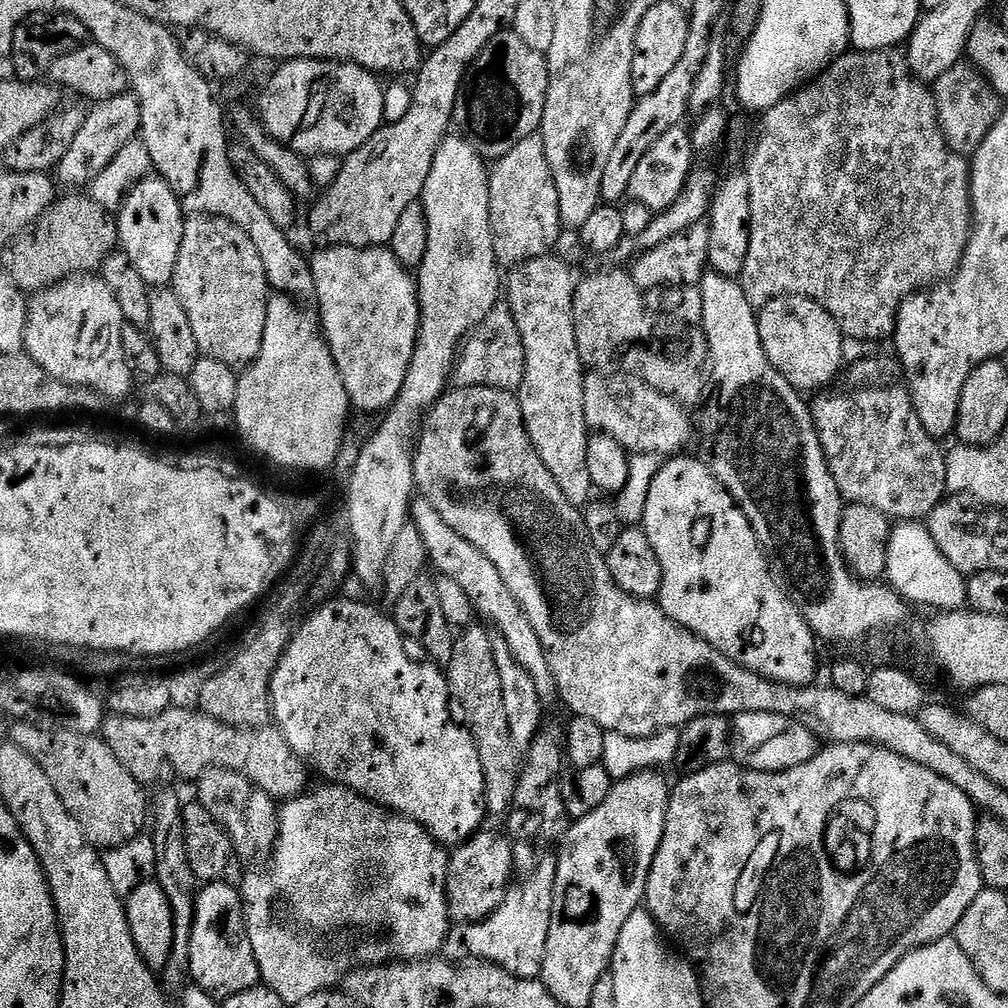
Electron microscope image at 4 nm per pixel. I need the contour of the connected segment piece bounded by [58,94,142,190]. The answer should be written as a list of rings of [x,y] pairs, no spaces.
[[[125,94],[115,96],[109,100],[99,101],[93,112],[89,111],[82,122],[82,130],[74,138],[74,146],[66,150],[66,158],[62,158],[58,169],[61,185],[69,184],[69,189],[84,190],[96,181],[110,162],[118,158],[118,150],[126,146],[132,140],[137,139],[140,134],[140,123],[142,122],[142,110],[140,101],[135,95]]]

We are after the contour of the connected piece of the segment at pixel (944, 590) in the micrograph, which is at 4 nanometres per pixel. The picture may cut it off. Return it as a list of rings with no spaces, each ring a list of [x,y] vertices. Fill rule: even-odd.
[[[900,522],[892,529],[888,543],[887,583],[909,605],[921,604],[924,608],[940,608],[941,613],[959,612],[968,598],[966,578],[954,570],[946,560],[937,543],[931,538],[927,527],[920,522]]]

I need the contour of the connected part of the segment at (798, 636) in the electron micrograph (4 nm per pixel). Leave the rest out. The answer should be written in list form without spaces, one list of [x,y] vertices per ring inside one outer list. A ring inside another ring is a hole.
[[[680,454],[657,471],[646,500],[642,530],[650,538],[650,546],[654,546],[654,554],[658,554],[658,562],[664,571],[664,585],[658,597],[660,609],[675,624],[690,630],[738,666],[767,680],[798,688],[817,683],[816,633],[793,606],[781,581],[774,575],[746,514],[736,505],[736,499],[720,485],[718,478],[714,478],[703,459],[691,460],[688,454]]]

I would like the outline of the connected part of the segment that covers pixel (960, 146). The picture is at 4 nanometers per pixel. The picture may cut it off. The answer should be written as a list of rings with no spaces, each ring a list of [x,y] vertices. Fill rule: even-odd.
[[[966,62],[956,64],[941,78],[934,81],[933,96],[939,108],[943,136],[952,152],[971,158],[984,145],[988,133],[1000,121],[1002,97],[987,78],[973,65]]]

